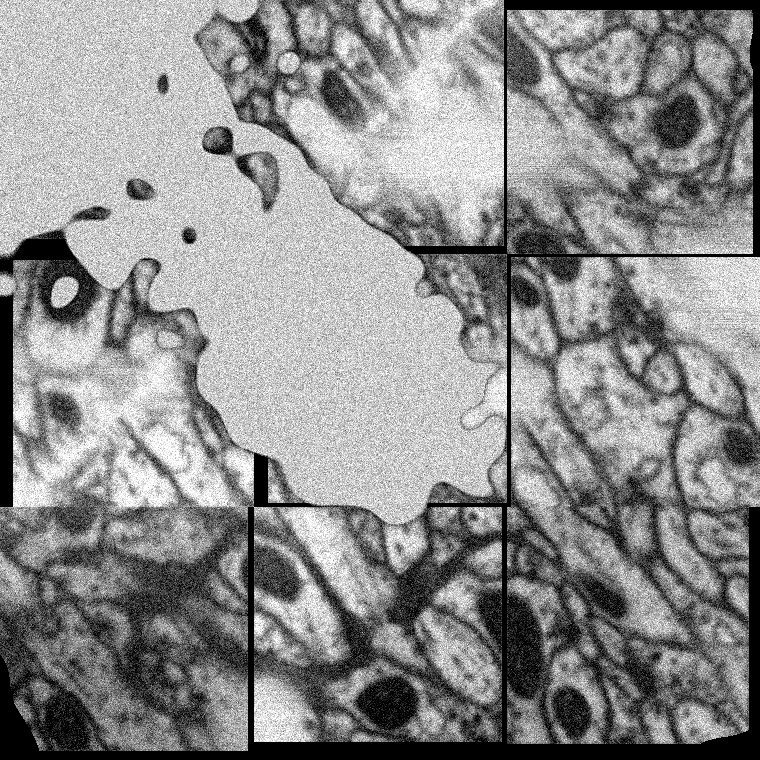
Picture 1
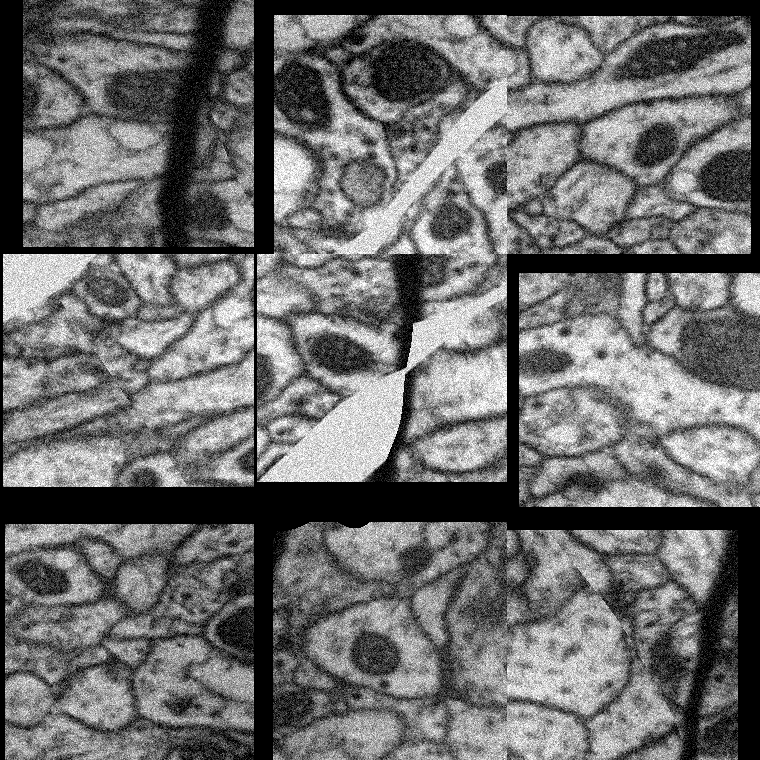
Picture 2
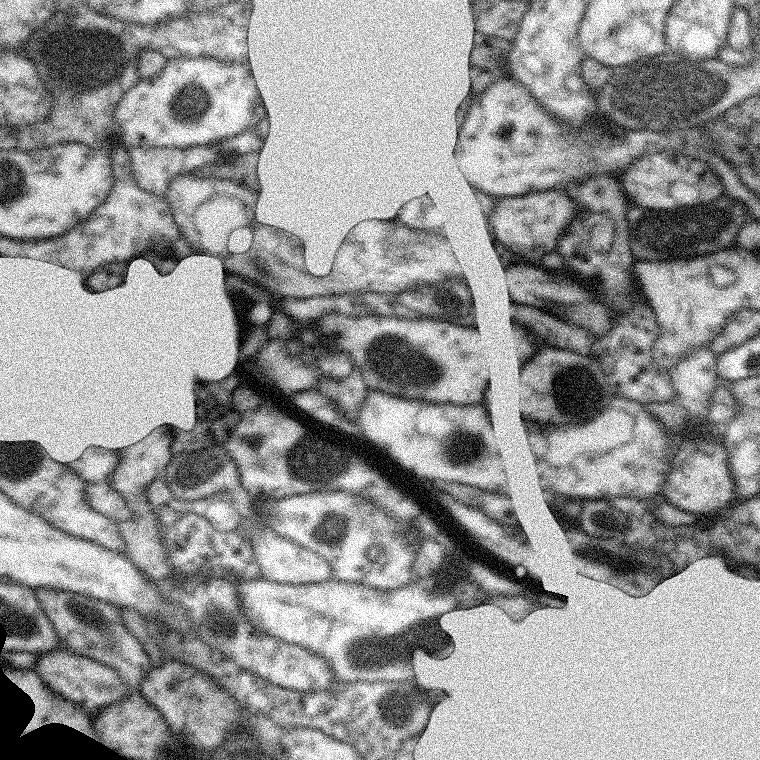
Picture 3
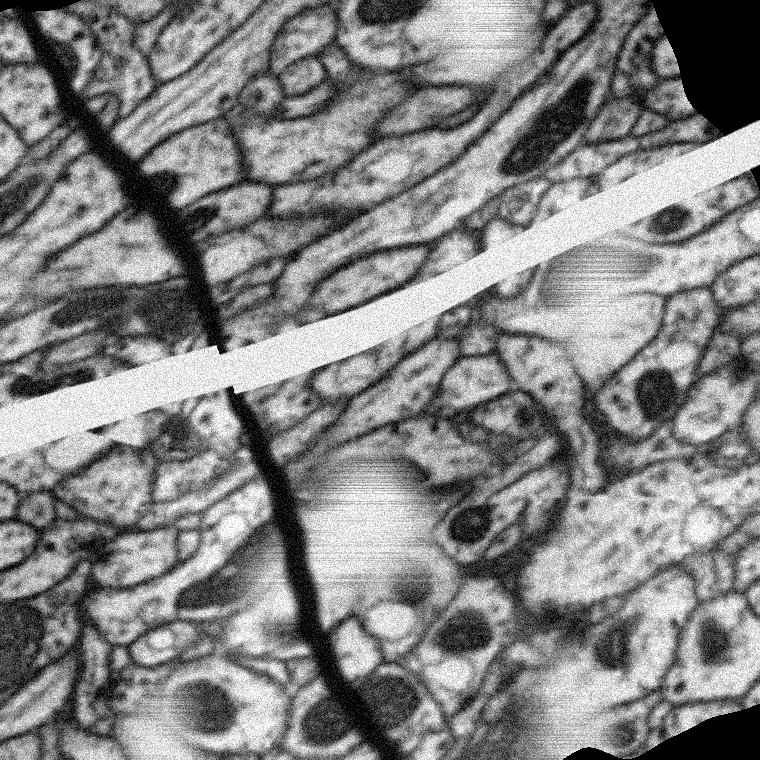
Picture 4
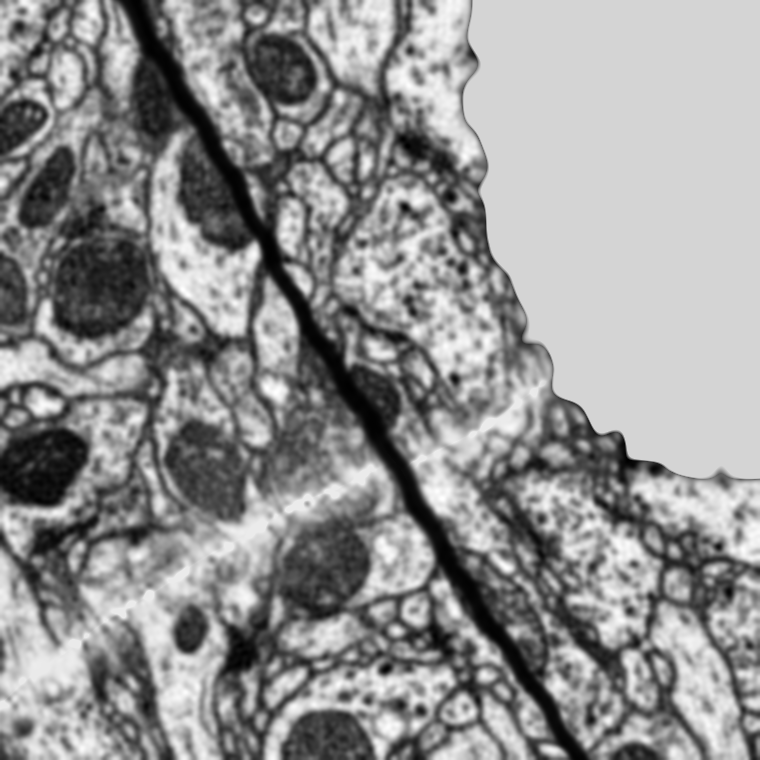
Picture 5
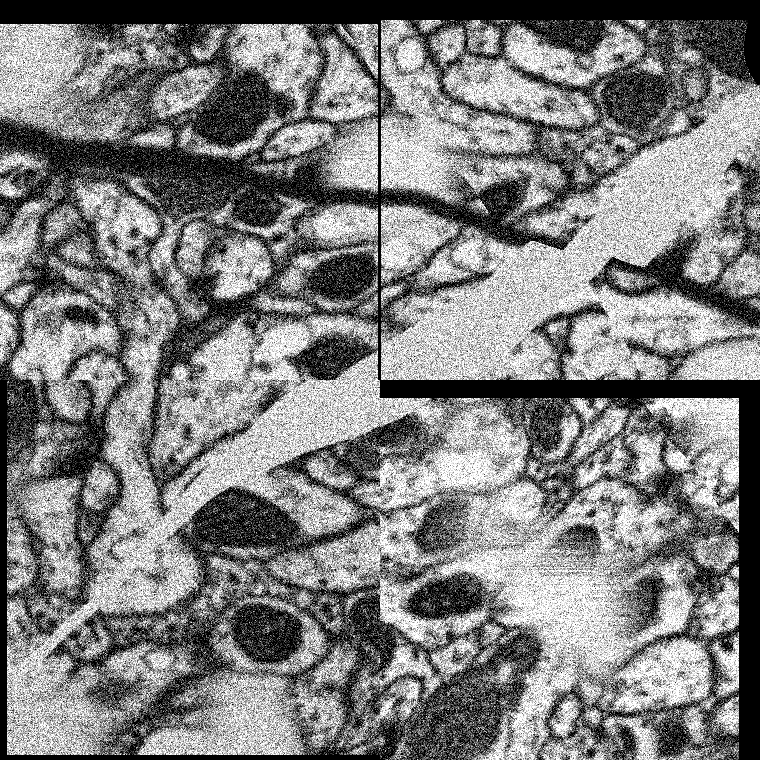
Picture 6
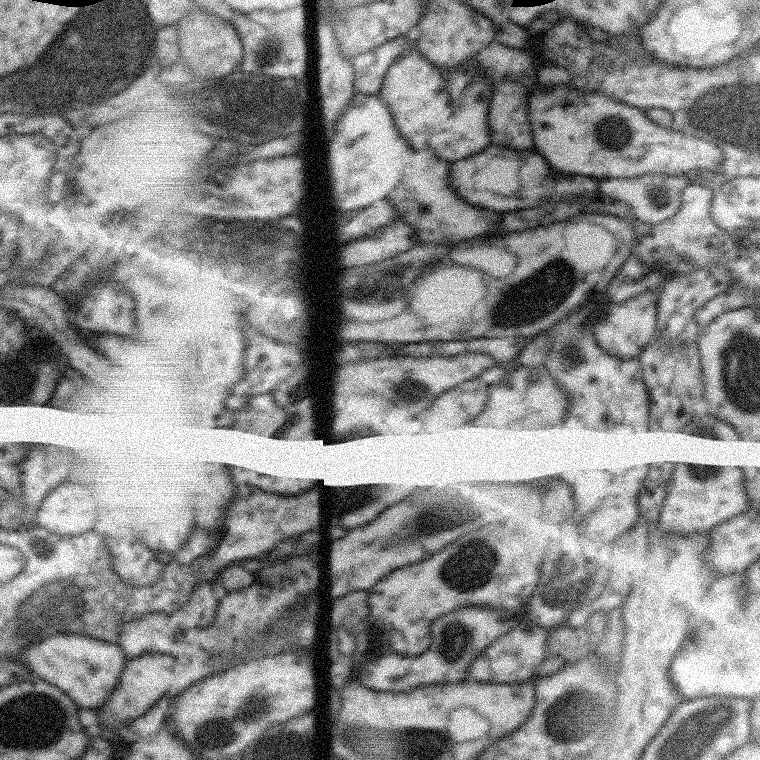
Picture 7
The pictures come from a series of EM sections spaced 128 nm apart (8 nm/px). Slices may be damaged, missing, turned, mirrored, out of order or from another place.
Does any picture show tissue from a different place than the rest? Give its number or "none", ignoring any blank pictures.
5

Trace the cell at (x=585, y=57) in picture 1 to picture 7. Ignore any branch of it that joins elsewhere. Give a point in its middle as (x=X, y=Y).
(x=209, y=48)

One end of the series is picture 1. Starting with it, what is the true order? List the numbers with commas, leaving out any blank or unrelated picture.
1, 4, 6, 7, 3, 2

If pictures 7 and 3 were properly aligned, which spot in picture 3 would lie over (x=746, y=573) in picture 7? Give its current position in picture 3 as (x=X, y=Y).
(x=64, y=475)

